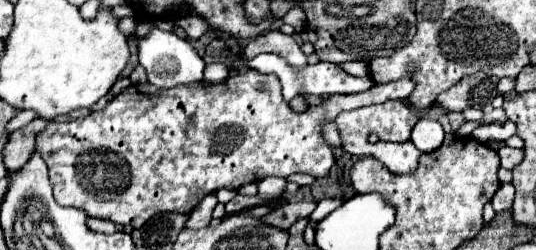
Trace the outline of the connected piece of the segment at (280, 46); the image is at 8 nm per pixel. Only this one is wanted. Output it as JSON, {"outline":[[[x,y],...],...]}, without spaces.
{"outline":[[[270,31],[268,35],[260,35],[244,47],[244,57],[246,59],[256,57],[260,53],[276,53],[276,55],[284,57],[296,69],[302,69],[302,67],[308,65],[306,55],[300,51],[300,45],[294,41],[294,37],[284,35],[280,31]]]}

